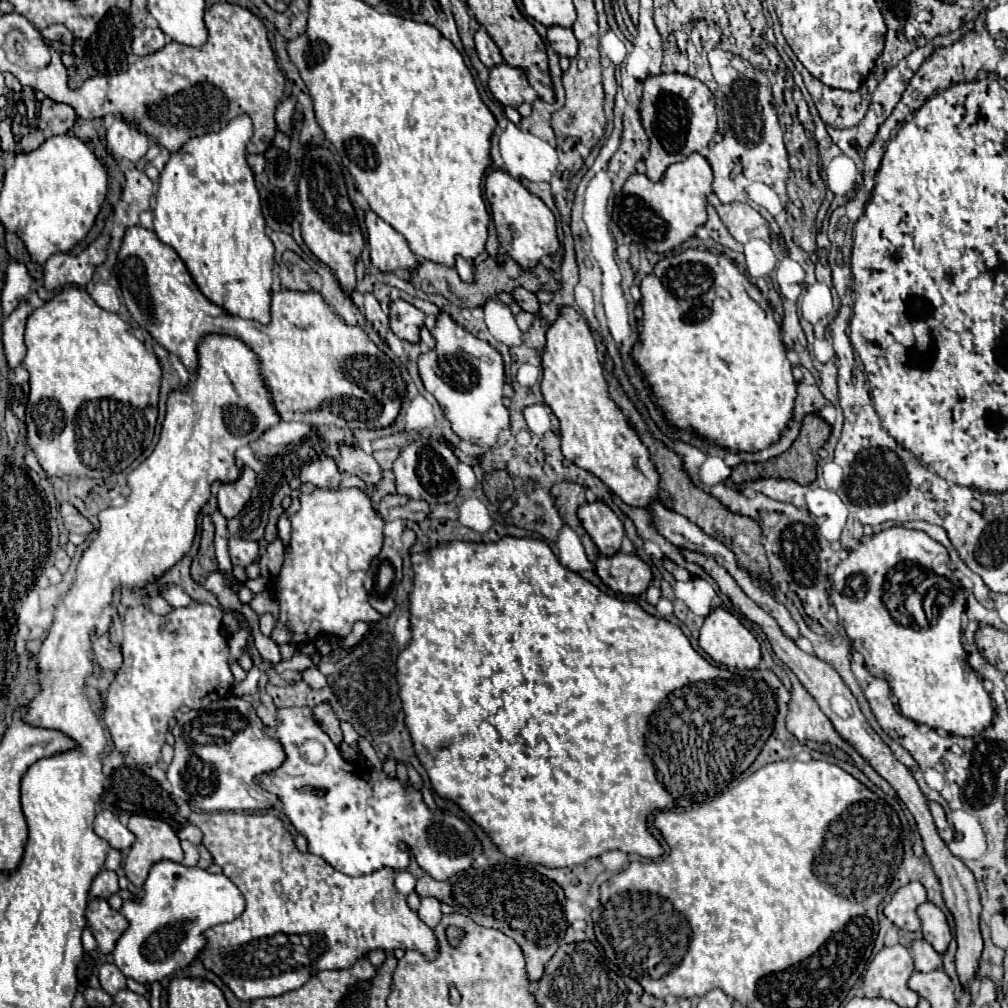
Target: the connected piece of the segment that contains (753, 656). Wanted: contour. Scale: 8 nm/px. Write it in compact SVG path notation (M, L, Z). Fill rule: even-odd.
M715 609L709 613L709 617L705 617L705 623L703 623L701 635L699 635L699 647L721 667L753 671L753 669L759 669L759 663L761 663L759 643L753 637L753 633L749 629L745 629L741 625L741 621L725 609Z

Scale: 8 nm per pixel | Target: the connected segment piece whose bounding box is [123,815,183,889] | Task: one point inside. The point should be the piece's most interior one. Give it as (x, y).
(156, 841)

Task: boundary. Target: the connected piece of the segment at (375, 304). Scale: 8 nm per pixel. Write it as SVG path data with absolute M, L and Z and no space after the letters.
M365 293L363 315L365 315L367 321L373 325L373 329L381 335L381 339L385 339L385 333L389 331L389 321L387 321L387 315L383 313L379 301L377 301L375 295L371 295L371 293Z

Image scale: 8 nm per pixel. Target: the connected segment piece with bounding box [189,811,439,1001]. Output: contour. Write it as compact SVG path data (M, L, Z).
M191 813L189 821L201 829L203 845L209 849L213 863L219 865L245 897L245 911L231 923L221 923L205 931L205 947L199 959L205 969L213 971L241 1001L261 997L277 997L299 989L317 971L349 969L359 957L371 949L403 949L419 951L427 961L439 955L439 941L435 931L427 927L417 913L407 907L405 895L395 887L395 871L381 869L373 875L349 877L333 869L323 857L313 853L299 853L293 839L283 833L283 823L275 815L255 813Z

